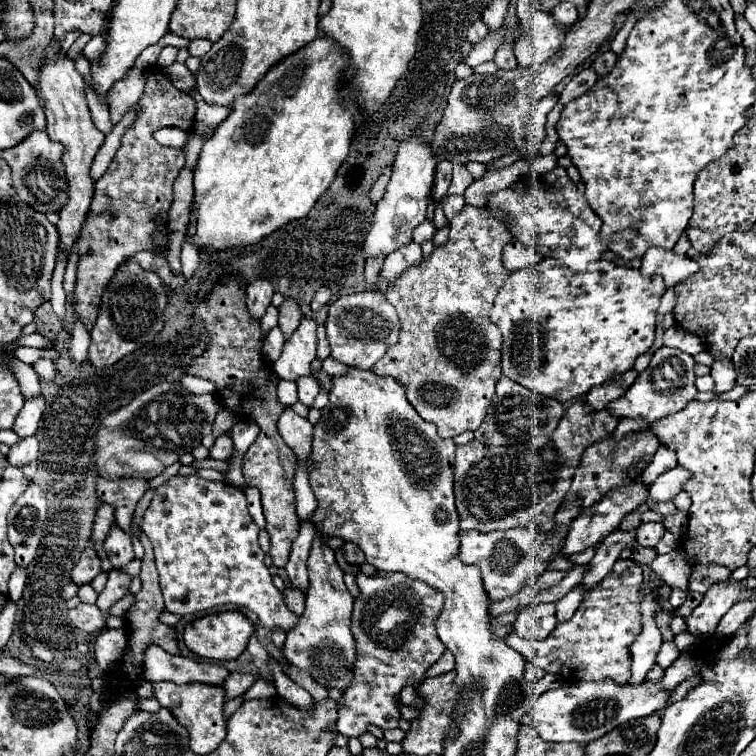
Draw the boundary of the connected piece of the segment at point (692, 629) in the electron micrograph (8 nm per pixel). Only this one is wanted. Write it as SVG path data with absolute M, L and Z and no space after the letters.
M715 583L701 601L687 617L687 631L699 639L705 639L715 633L721 617L731 609L731 605L739 599L741 585L739 583Z

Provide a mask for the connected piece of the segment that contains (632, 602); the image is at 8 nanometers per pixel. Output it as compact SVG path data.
M633 563L629 571L617 575L607 575L593 591L585 593L579 611L571 621L559 623L557 629L545 641L527 641L517 633L511 633L505 643L525 657L525 661L545 669L553 675L571 677L575 681L603 681L613 679L617 683L627 683L631 673L631 653L629 647L641 633L641 613L639 613L639 585L643 581L643 569Z

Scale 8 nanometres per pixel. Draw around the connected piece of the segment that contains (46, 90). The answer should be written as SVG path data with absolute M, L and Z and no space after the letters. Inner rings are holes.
M57 41L51 43L51 47L45 51L45 65L41 67L39 75L39 97L45 101L45 115L47 115L47 135L51 141L57 141L65 147L65 153L61 157L65 167L65 179L67 179L67 201L59 209L59 249L65 251L65 255L71 253L73 243L81 231L81 225L85 221L85 215L89 211L91 199L93 199L93 179L89 175L91 163L95 159L95 153L103 145L105 135L93 125L89 115L89 105L85 99L85 81L83 75L75 69L75 65L61 57L61 51L57 49Z

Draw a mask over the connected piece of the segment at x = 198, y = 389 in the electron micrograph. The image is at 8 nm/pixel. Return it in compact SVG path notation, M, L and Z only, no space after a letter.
M183 375L183 377L181 377L181 383L183 383L183 387L185 387L185 389L189 389L189 391L191 391L191 393L195 393L195 395L215 391L213 381L209 381L209 383L207 383L205 379L199 379L199 377L193 377L193 375Z

